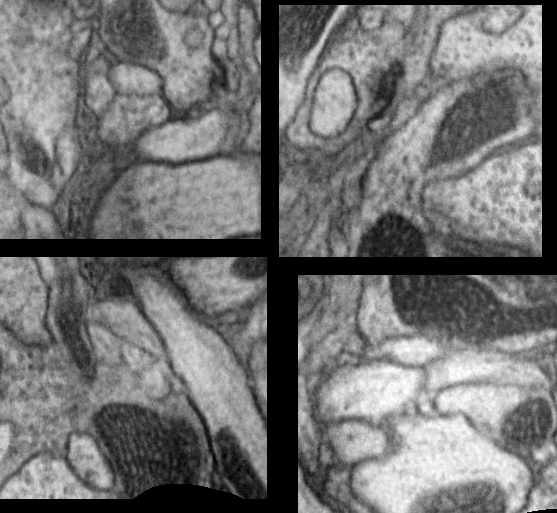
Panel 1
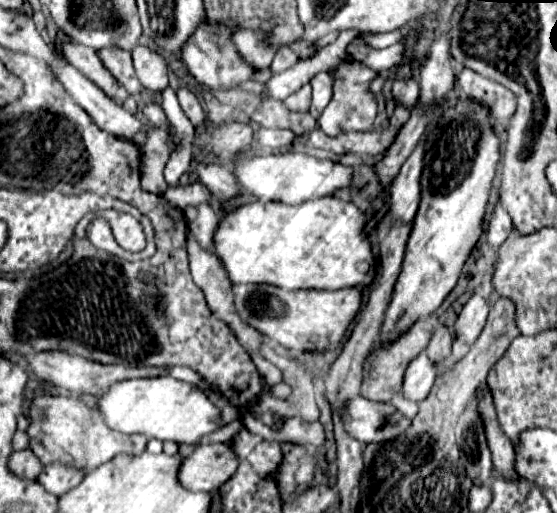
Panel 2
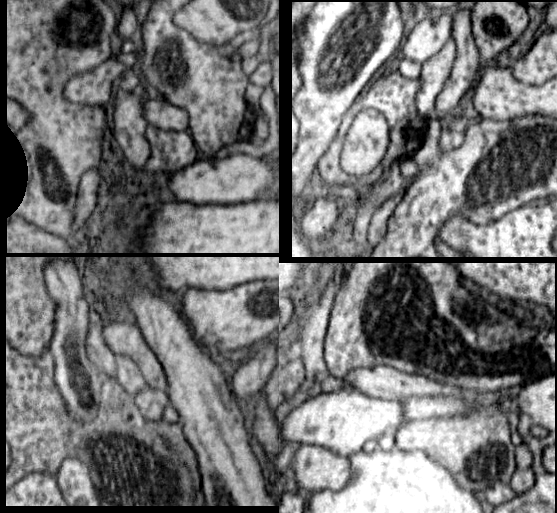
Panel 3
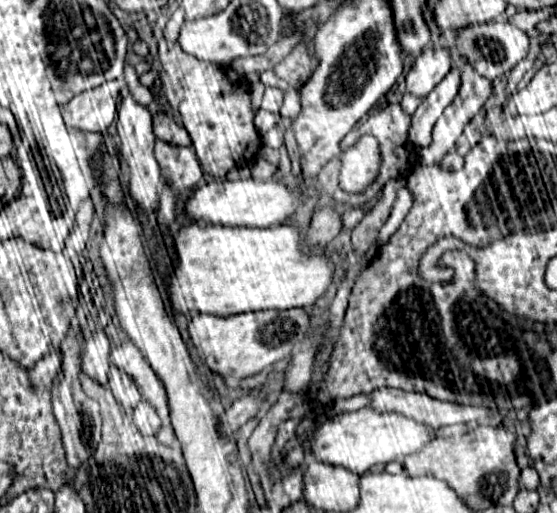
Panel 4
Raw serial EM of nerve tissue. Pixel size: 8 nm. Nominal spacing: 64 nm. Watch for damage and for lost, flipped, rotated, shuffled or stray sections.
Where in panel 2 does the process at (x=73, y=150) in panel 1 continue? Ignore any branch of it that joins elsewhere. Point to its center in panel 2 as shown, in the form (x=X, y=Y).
(x=500, y=227)

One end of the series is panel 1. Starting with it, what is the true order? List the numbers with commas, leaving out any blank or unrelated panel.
1, 3, 4, 2

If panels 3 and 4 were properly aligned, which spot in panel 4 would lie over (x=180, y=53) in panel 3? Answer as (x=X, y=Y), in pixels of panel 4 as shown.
(x=189, y=76)

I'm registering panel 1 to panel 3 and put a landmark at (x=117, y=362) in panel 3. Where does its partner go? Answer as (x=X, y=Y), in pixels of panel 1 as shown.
(x=116, y=334)

